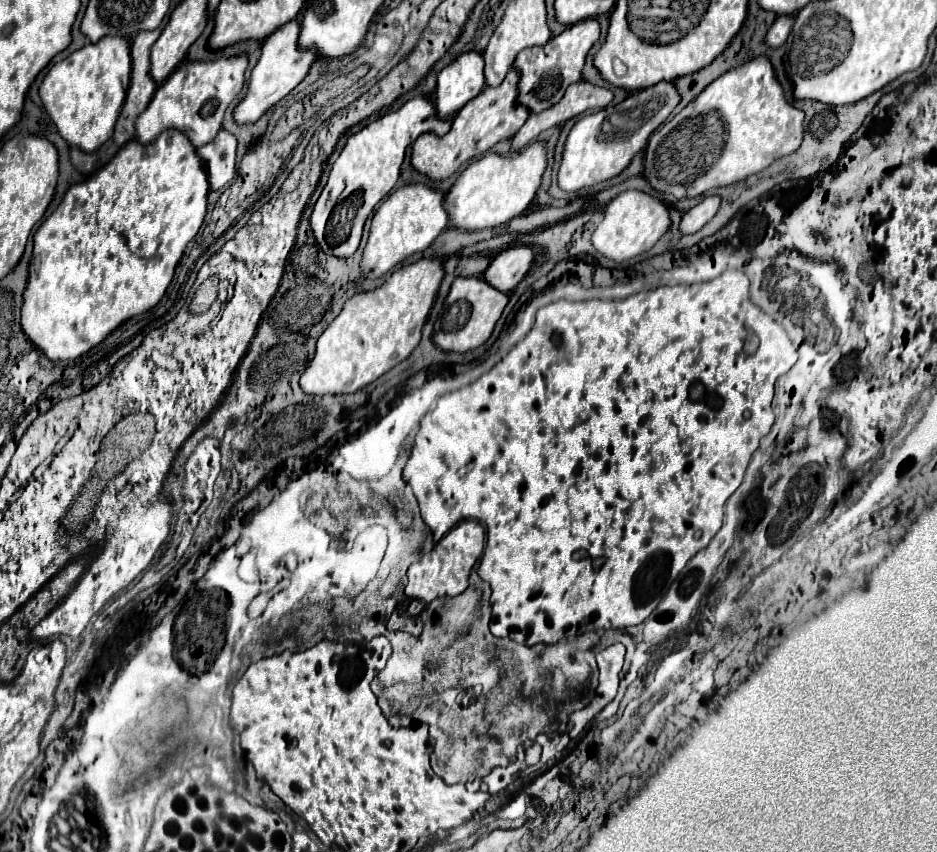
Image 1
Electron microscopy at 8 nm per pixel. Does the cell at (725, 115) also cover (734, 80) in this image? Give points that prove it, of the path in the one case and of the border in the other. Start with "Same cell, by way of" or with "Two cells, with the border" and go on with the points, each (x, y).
Same cell, by way of (729, 97)

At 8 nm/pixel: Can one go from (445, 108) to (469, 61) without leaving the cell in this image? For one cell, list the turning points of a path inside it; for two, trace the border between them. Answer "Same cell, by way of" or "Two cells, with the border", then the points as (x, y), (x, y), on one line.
Same cell, by way of (459, 85)

